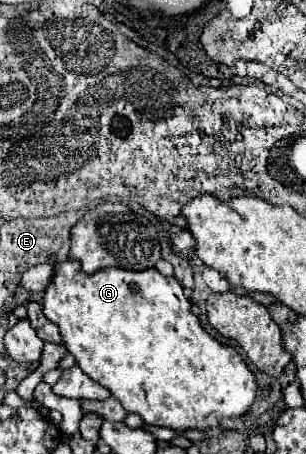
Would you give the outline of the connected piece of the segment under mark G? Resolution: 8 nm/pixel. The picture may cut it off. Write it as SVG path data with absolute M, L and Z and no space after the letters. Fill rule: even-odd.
M71 256L53 266L53 278L43 296L43 314L59 326L63 344L75 356L77 366L91 380L105 386L129 414L139 414L151 426L207 430L217 428L221 418L243 416L253 404L255 376L233 348L219 344L201 328L175 278L167 278L155 268L143 272L103 268L95 274L85 274L79 260Z

